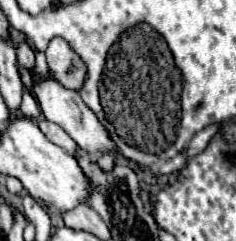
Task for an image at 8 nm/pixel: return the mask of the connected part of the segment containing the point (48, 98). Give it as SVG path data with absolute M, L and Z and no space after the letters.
M47 72L43 78L39 74L35 74L35 82L33 82L31 92L33 92L33 96L39 102L39 106L43 110L43 116L49 122L59 124L81 148L91 150L91 152L115 150L115 146L113 146L107 130L101 126L101 122L97 120L97 116L85 106L85 102L81 102L81 96L79 96L77 90L69 90L69 88L61 86L61 82L57 82L57 78L53 78L53 74Z

